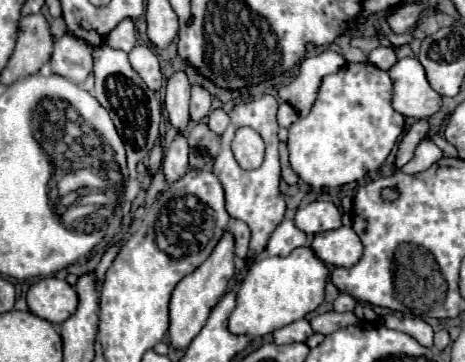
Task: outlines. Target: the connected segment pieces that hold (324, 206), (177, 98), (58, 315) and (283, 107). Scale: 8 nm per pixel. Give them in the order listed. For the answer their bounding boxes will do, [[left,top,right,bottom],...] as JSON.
[[294,202,342,234],[166,72,190,130],[28,278,78,326],[278,102,298,128]]

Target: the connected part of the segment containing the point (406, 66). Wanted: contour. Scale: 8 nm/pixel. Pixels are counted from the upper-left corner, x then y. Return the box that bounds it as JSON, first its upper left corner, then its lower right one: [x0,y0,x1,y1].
[388,58,442,118]

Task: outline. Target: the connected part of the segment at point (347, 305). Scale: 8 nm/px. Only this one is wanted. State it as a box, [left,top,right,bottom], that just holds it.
[334,294,356,312]

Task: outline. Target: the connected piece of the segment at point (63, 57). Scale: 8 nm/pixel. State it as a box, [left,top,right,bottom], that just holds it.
[50,34,92,84]

